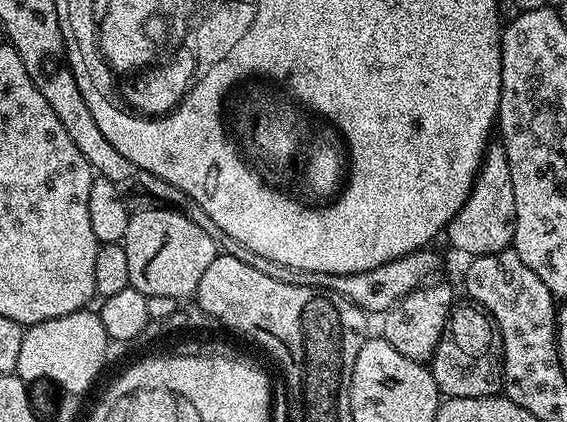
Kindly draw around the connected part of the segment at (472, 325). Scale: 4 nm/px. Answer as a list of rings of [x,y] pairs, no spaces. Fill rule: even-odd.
[[[472,302],[457,303],[449,311],[442,338],[433,354],[430,367],[434,382],[445,397],[478,398],[501,391],[504,370],[504,347],[496,322],[483,308]]]

